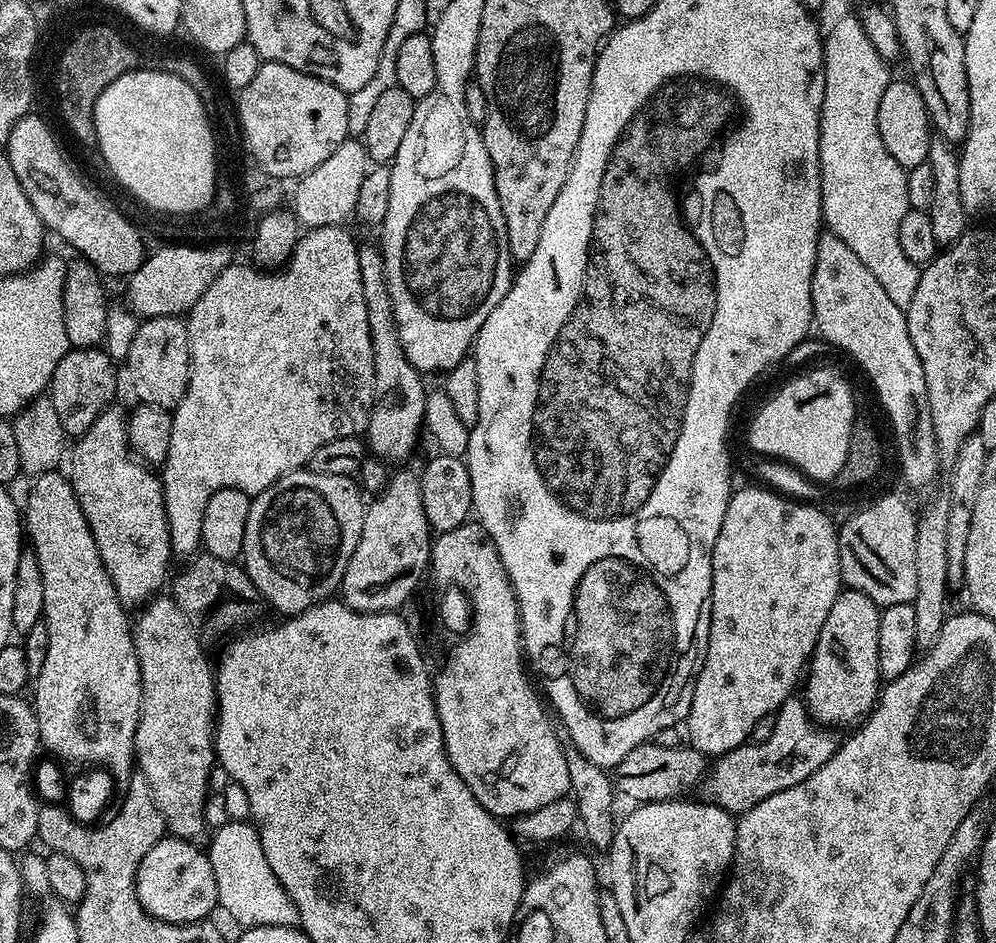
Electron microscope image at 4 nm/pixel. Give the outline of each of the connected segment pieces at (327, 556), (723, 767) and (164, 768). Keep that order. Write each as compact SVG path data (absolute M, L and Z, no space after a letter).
M307 470L279 476L269 488L252 497L250 518L246 518L246 538L242 567L254 582L257 593L265 596L280 614L295 614L329 599L339 589L346 574L346 562L358 546L366 507L359 483L350 476L318 474Z
M789 698L774 715L774 734L770 734L766 742L745 742L724 756L715 757L713 764L716 765L707 769L702 781L703 799L707 803L716 804L733 814L749 812L758 806L758 802L770 798L770 794L806 782L806 778L810 778L810 774L814 774L814 770L818 770L818 766L826 763L836 752L837 733L813 720L803 699Z
M160 594L148 601L139 609L140 617L135 617L134 627L131 629L132 641L136 647L136 657L140 663L140 685L142 686L142 698L140 699L140 721L136 727L136 755L135 763L138 771L146 778L146 782L152 791L154 802L158 810L163 814L166 821L166 828L173 836L178 836L182 840L199 841L200 835L206 832L204 823L204 802L210 795L208 789L208 779L212 776L212 764L217 763L216 745L214 743L214 725L216 722L216 678L213 665L208 665L208 660L204 657L204 648L200 645L200 640L196 637L196 632L192 629L192 624L188 621L189 613L185 609L177 606L171 595Z

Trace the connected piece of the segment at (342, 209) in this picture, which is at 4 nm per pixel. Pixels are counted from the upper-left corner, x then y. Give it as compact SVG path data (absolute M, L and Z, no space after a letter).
M356 138L344 140L338 146L338 150L334 150L334 154L330 154L330 158L326 158L326 162L322 162L322 166L314 166L314 170L310 170L306 175L295 181L296 189L293 192L291 189L290 192L290 200L292 196L291 211L295 212L296 219L308 230L322 226L334 226L335 224L343 225L348 222L344 220L348 219L351 221L358 206L358 192L361 189L362 180L366 178L369 169L368 152L363 143Z

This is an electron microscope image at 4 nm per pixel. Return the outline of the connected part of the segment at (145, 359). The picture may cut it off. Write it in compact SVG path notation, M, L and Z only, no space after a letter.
M179 315L141 319L136 325L134 342L130 342L126 361L128 380L136 391L135 399L142 404L175 409L182 394L186 394L191 361L188 325Z

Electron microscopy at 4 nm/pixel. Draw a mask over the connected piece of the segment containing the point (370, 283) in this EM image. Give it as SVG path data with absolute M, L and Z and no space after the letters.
M375 243L359 245L358 270L362 270L362 298L366 298L366 318L370 322L370 342L374 350L374 390L366 444L384 462L404 460L415 450L425 427L424 407L428 396L424 388L425 377L408 361L402 342L398 342L384 259Z

